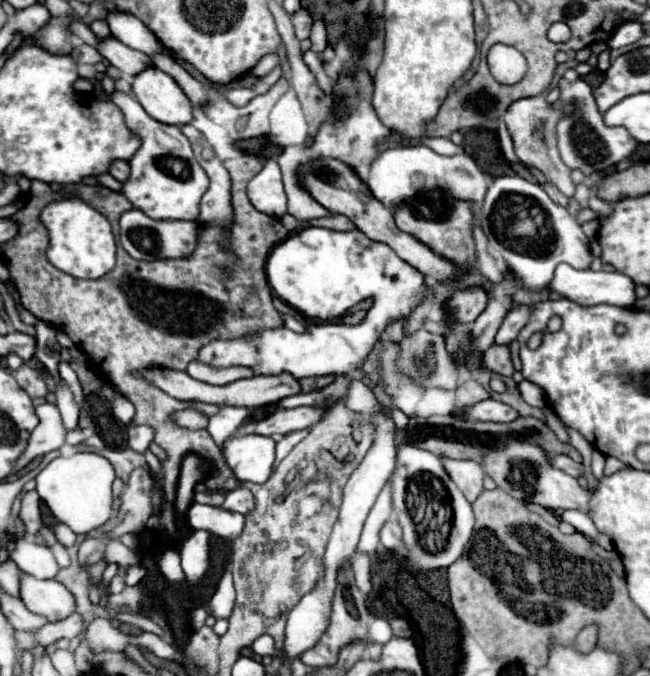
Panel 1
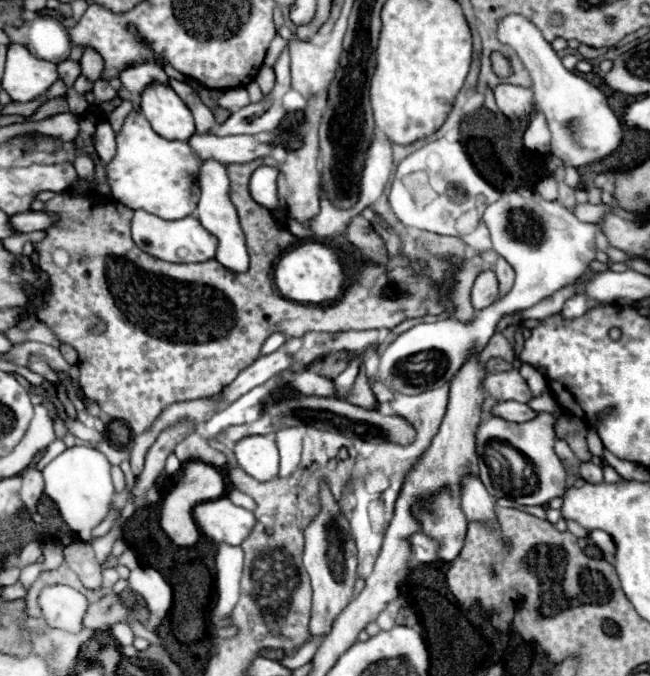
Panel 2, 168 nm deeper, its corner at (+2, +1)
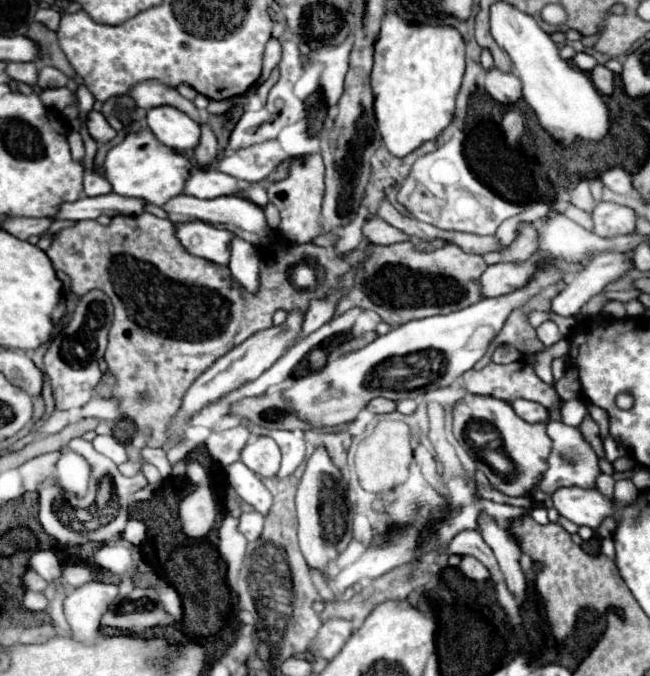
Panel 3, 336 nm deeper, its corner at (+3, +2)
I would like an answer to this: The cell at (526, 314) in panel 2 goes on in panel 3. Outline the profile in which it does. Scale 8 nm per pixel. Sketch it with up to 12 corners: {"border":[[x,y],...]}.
{"border":[[633,251],[599,253],[553,299],[563,317],[633,267]]}

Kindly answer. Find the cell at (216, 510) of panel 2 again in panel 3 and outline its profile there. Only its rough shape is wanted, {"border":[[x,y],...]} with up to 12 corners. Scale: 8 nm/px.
{"border":[[243,513],[239,531],[247,541],[257,541],[263,533],[263,515]]}

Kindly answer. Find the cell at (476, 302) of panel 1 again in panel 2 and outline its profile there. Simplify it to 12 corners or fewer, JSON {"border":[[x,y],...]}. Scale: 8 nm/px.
{"border":[[480,272],[472,286],[472,306],[482,310],[498,300],[494,272]]}

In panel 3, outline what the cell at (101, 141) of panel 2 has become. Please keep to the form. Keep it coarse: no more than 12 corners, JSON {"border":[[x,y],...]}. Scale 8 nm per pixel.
{"border":[[99,111],[87,113],[87,131],[95,141],[111,141],[117,131]]}

